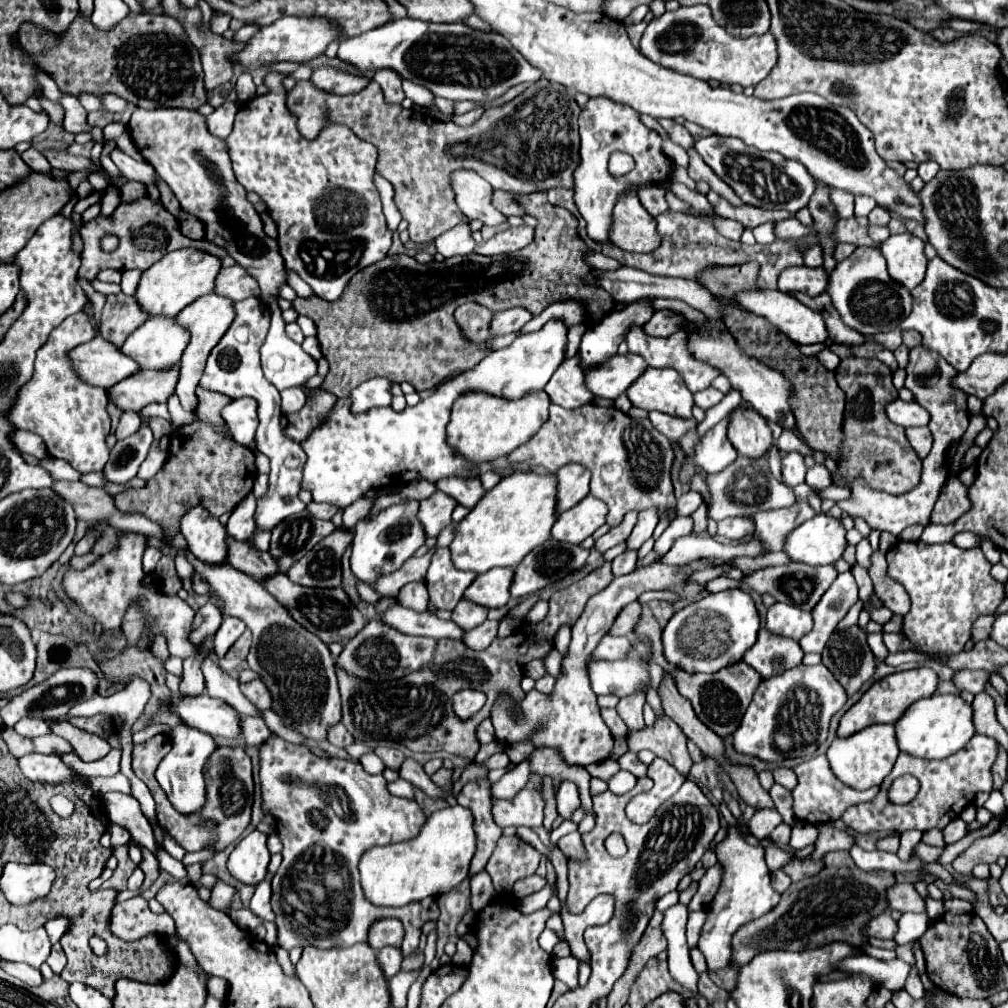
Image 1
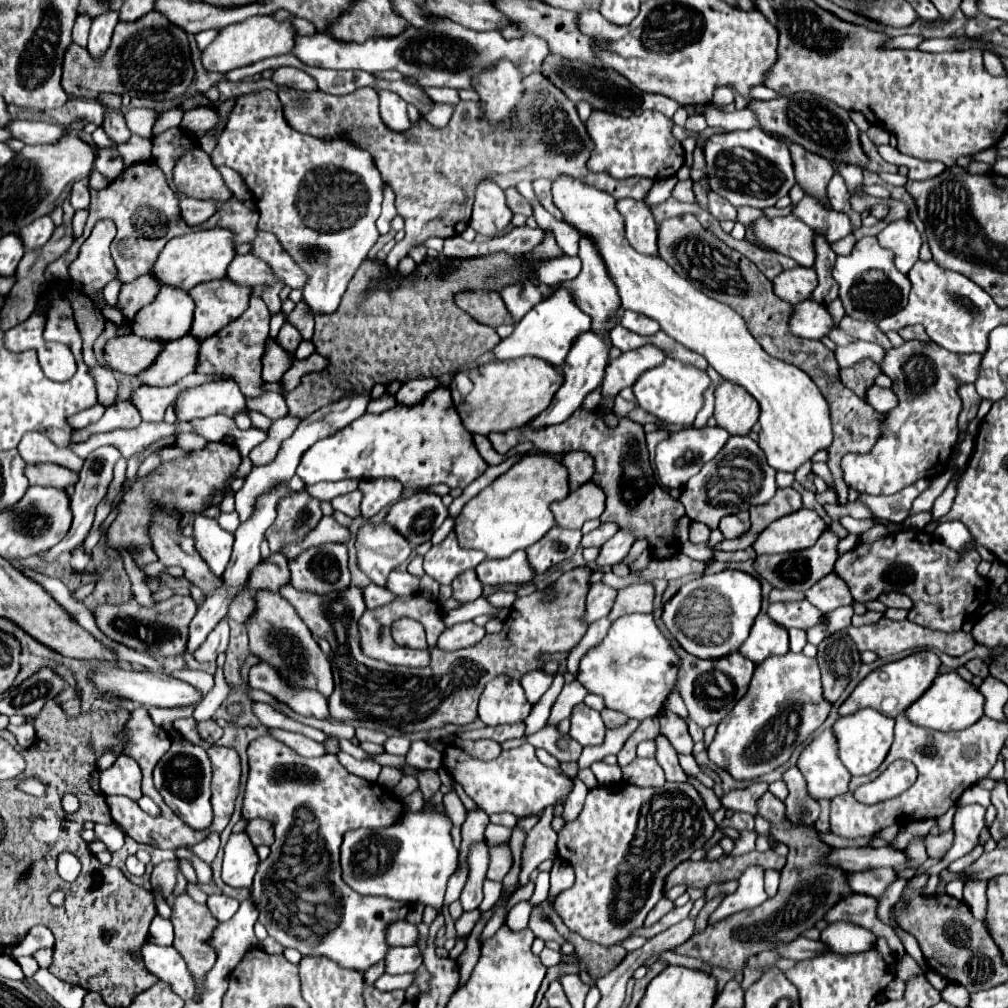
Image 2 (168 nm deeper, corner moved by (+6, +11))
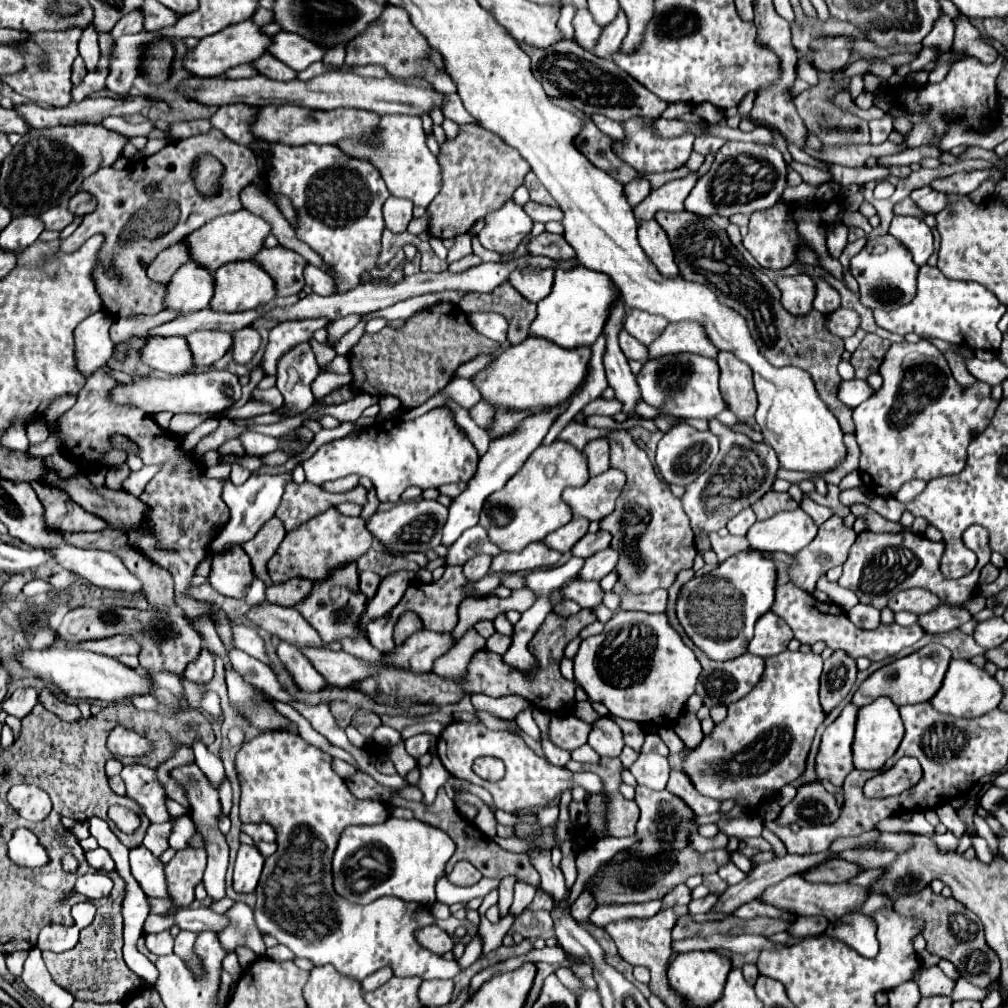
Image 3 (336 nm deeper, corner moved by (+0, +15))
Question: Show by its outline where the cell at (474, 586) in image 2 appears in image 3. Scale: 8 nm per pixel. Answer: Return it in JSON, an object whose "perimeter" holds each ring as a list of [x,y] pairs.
{"perimeter":[[[485,554],[467,560],[465,566],[463,566],[465,576],[467,576],[469,580],[479,580],[479,578],[483,578],[483,576],[489,572],[489,564],[491,564],[491,560],[493,560],[493,558],[491,558],[491,556],[485,556]]]}

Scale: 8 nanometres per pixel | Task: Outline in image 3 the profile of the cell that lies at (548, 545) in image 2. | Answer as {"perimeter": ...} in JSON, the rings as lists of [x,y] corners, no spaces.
{"perimeter":[[[575,516],[575,518],[573,518],[571,522],[567,522],[563,528],[551,532],[543,542],[545,542],[549,548],[565,554],[565,552],[569,552],[569,550],[575,546],[577,540],[581,540],[581,538],[587,534],[587,528],[589,528],[589,520],[585,520],[585,518],[581,518],[581,516],[579,516],[579,518]]]}

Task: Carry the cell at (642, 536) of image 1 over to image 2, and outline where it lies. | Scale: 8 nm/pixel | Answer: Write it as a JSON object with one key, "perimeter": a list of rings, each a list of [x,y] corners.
{"perimeter":[[[619,530],[611,540],[607,540],[607,544],[601,546],[601,554],[597,558],[599,566],[611,566],[619,560],[623,560],[627,556],[627,552],[631,550],[635,542],[635,534],[631,530]]]}

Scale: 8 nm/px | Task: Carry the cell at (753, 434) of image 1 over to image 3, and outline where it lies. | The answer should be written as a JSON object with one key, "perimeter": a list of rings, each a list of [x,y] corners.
{"perimeter":[[[719,352],[717,364],[721,368],[721,392],[731,412],[741,420],[751,420],[757,410],[757,394],[753,388],[751,368],[737,360],[733,352]]]}

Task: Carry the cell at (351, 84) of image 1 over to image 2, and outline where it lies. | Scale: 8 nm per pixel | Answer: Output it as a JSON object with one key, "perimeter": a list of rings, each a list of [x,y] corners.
{"perimeter":[[[277,68],[273,74],[273,82],[279,86],[291,86],[299,90],[317,90],[317,80],[299,68]]]}

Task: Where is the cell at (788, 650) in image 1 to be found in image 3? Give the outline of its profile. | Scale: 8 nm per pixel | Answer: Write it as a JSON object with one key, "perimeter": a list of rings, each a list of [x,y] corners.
{"perimeter":[[[767,612],[755,624],[755,638],[749,644],[749,652],[761,658],[769,658],[787,650],[787,644],[791,640],[791,628],[777,614]]]}

